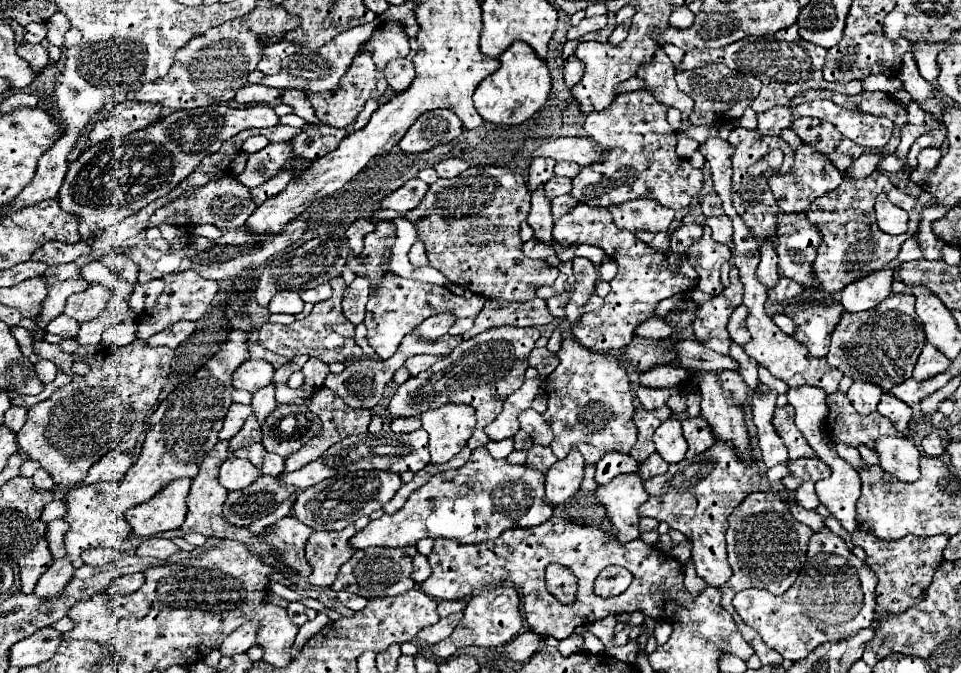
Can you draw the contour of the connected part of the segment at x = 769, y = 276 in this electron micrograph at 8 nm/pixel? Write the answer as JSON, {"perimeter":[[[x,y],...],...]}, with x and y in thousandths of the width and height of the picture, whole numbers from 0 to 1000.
{"perimeter":[[[801,358],[791,364],[791,394],[787,400],[787,412],[791,415],[793,423],[797,423],[797,429],[807,423],[810,415],[812,415],[812,406],[810,406],[810,379],[807,379],[805,364]]]}

